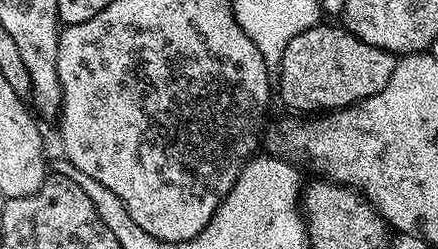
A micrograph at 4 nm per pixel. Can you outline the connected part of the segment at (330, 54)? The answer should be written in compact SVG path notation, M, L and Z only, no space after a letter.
M326 24L313 25L308 31L296 35L292 43L288 43L276 74L277 96L279 93L288 108L299 109L302 112L299 114L302 115L318 115L323 111L347 109L349 105L356 105L384 91L384 87L388 87L388 79L392 79L392 71L396 64L395 54L364 43L359 37L337 24L334 24L335 26Z

